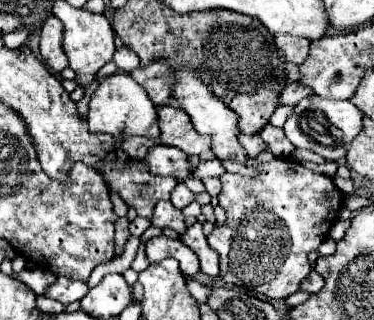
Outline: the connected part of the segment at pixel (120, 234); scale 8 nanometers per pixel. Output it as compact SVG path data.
M119 217L115 221L115 255L121 255L123 253L123 247L127 243L127 239L129 239L127 225L129 225L129 219L127 217Z

